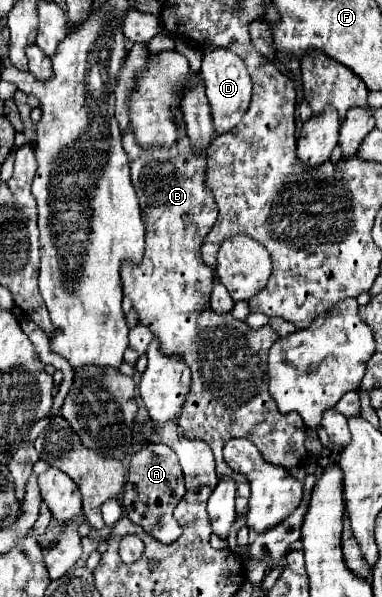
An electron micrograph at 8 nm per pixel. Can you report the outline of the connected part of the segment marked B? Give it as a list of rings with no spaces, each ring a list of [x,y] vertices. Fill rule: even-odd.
[[[181,127],[181,141],[173,145],[173,149],[141,149],[137,141],[133,141],[131,129],[123,133],[123,149],[129,157],[131,181],[137,191],[137,199],[141,205],[141,215],[145,223],[145,255],[141,265],[125,263],[121,267],[123,295],[131,299],[133,309],[137,313],[137,323],[147,327],[157,339],[161,353],[167,357],[179,357],[191,367],[191,391],[185,401],[185,409],[177,419],[179,435],[187,439],[199,439],[209,443],[217,461],[217,477],[233,479],[237,485],[237,517],[243,517],[249,509],[249,483],[241,473],[235,473],[223,461],[223,445],[233,437],[247,437],[257,445],[265,461],[273,465],[281,465],[291,471],[297,465],[305,465],[309,453],[305,449],[305,423],[299,415],[281,415],[275,401],[267,391],[267,353],[273,341],[277,341],[277,333],[263,325],[261,329],[251,329],[243,321],[235,319],[231,313],[215,313],[209,305],[209,293],[213,289],[215,271],[203,263],[201,259],[201,241],[209,233],[211,225],[217,221],[217,203],[213,195],[205,189],[205,157],[193,157],[193,149],[189,149],[189,139],[185,137],[185,127]]]

